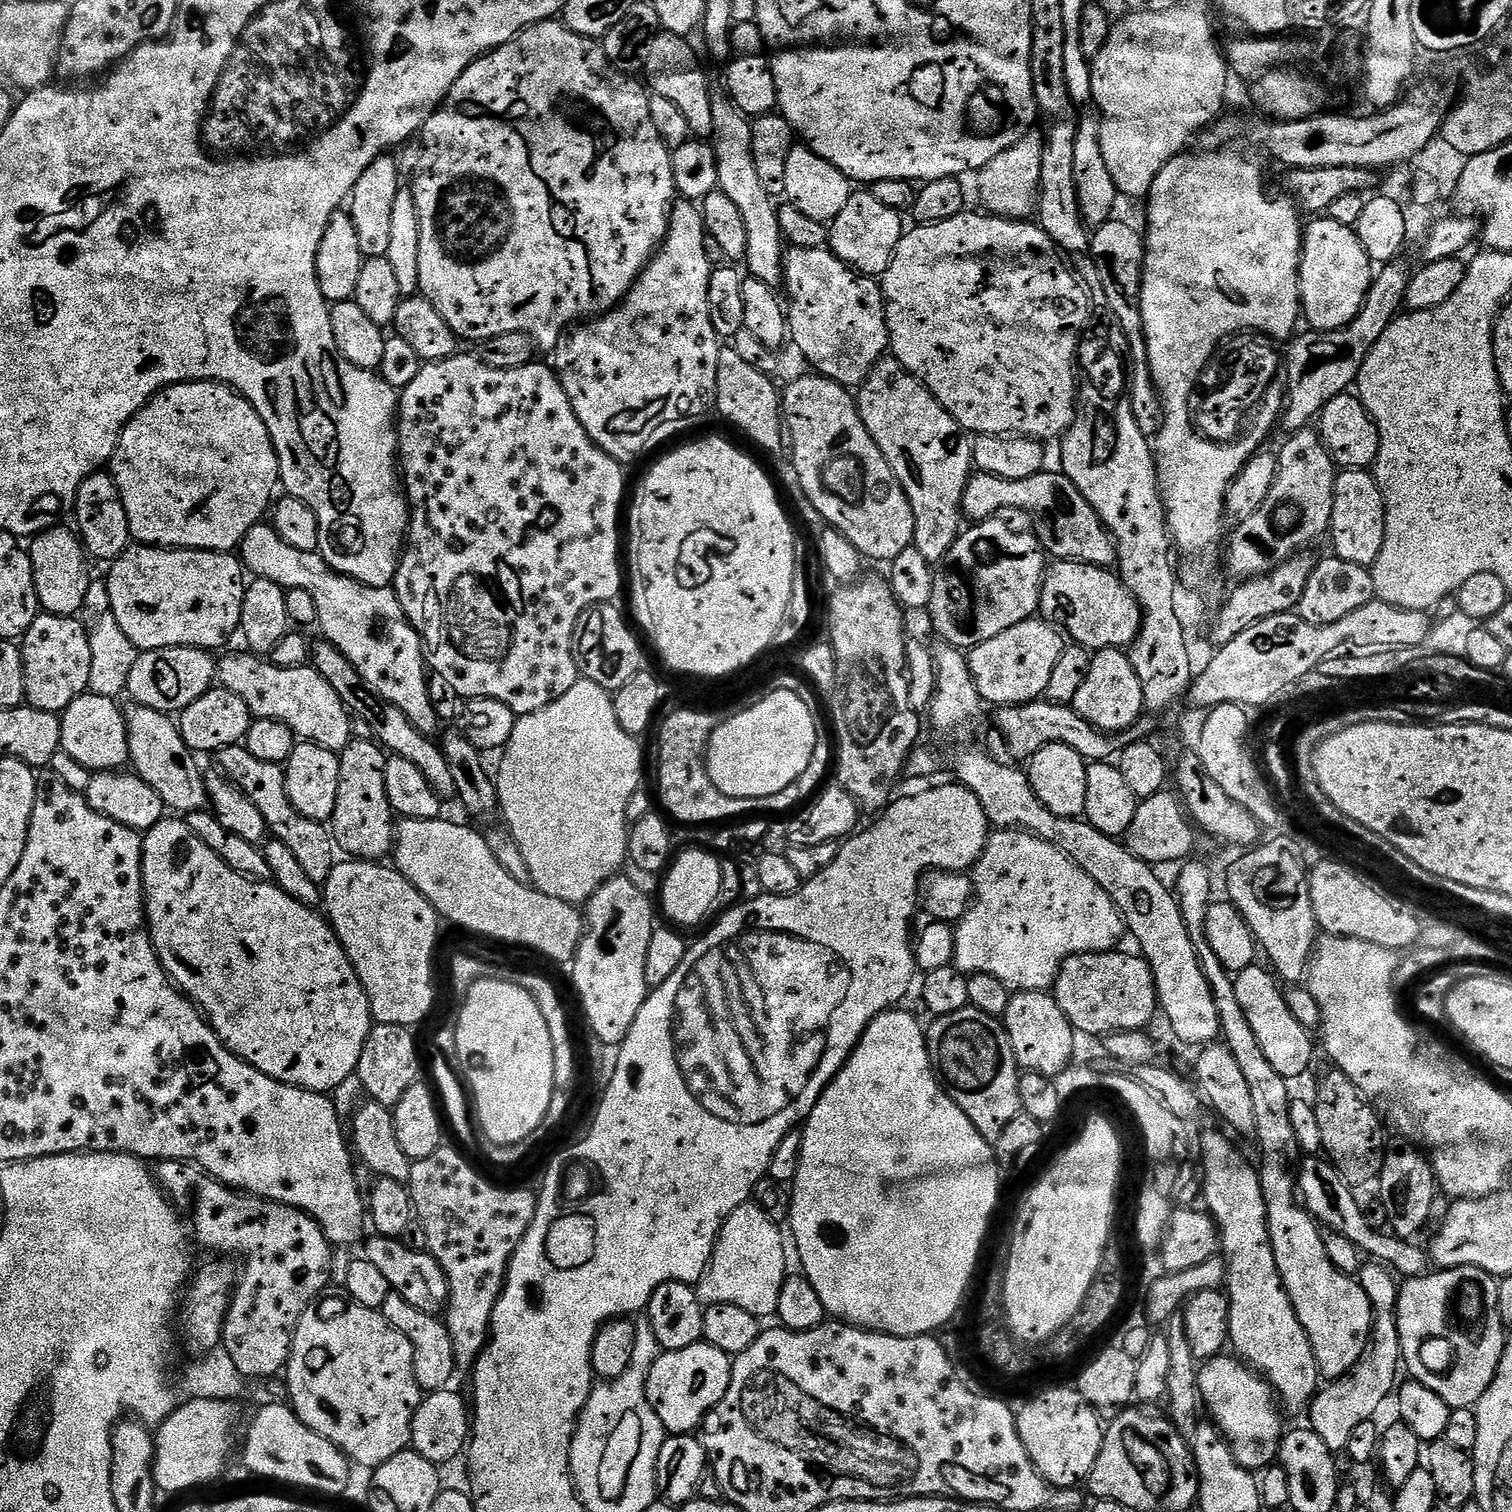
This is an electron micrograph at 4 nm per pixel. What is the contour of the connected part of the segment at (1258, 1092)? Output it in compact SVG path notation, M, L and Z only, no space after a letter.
M1196 858L1189 859L1183 865L1180 877L1174 883L1176 899L1180 901L1182 918L1186 922L1186 930L1194 942L1194 950L1200 959L1202 970L1206 974L1206 980L1210 982L1210 990L1214 994L1214 1004L1218 1006L1220 1018L1220 1036L1223 1043L1234 1054L1246 1082L1250 1085L1250 1094L1254 1101L1254 1116L1256 1122L1255 1137L1260 1138L1260 1148L1264 1151L1264 1165L1259 1165L1258 1171L1262 1182L1262 1194L1268 1211L1268 1237L1274 1250L1274 1258L1278 1262L1280 1277L1284 1288L1290 1294L1290 1302L1296 1308L1298 1322L1306 1330L1310 1338L1310 1346L1314 1346L1314 1358L1318 1358L1321 1377L1331 1382L1347 1376L1354 1365L1364 1357L1368 1350L1368 1342L1372 1335L1372 1303L1366 1298L1366 1290L1362 1290L1359 1279L1338 1270L1331 1262L1324 1245L1324 1235L1321 1225L1308 1213L1301 1197L1298 1195L1298 1173L1302 1168L1302 1153L1298 1134L1294 1132L1294 1122L1290 1120L1292 1110L1293 1093L1288 1093L1289 1081L1285 1080L1278 1070L1266 1058L1262 1046L1258 1046L1258 1038L1254 1038L1254 1030L1250 1030L1250 1022L1242 1011L1242 1005L1234 994L1234 976L1227 972L1218 962L1218 954L1210 948L1210 942L1206 942L1206 910L1214 903L1212 896L1212 872L1204 864L1199 864Z

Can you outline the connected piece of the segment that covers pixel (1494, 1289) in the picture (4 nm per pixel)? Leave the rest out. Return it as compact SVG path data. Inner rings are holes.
M1474 1266L1432 1270L1426 1276L1413 1276L1400 1284L1396 1321L1403 1367L1411 1379L1434 1390L1434 1394L1438 1394L1438 1398L1442 1398L1442 1402L1446 1402L1451 1409L1475 1409L1496 1377L1506 1339L1506 1325L1498 1310L1499 1285L1497 1277Z

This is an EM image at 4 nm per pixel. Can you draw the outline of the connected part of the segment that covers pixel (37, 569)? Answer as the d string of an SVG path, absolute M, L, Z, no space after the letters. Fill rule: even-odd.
M63 527L47 528L31 541L30 547L36 593L41 609L50 616L76 616L84 608L86 590L90 583L90 557L84 551L79 535L71 527Z

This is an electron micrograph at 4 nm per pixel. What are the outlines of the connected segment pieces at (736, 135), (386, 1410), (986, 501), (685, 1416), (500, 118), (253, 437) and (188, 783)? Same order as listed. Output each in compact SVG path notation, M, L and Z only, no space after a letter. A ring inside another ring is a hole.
M716 90L713 91L712 101L710 102L710 111L714 113L714 130L712 131L710 137L710 143L714 154L718 158L718 182L720 183L719 191L722 191L726 194L726 198L730 198L730 202L734 202L734 206L738 206L738 210L742 214L742 222L746 222L746 254L743 258L743 263L748 264L747 275L754 280L761 280L767 284L776 286L781 283L784 279L784 254L786 251L786 241L784 238L784 231L780 229L780 213L778 211L777 201L770 194L766 194L766 190L762 187L762 181L758 178L758 169L754 166L754 142L752 141L752 120L749 117L745 116L743 112L740 111L740 107L735 104L731 96L728 95L727 91Z
M348 1306L337 1316L319 1316L315 1307L308 1308L298 1322L292 1353L288 1359L288 1396L296 1417L310 1430L338 1446L353 1465L375 1470L394 1454L405 1451L412 1442L412 1423L422 1393L414 1378L414 1346L390 1322L383 1311Z
M1045 470L1022 479L1002 479L996 475L975 473L968 481L963 494L963 515L971 521L993 519L1004 510L1026 510L1036 514L1034 531L1045 553L1053 561L1081 560L1083 564L1093 564L1099 568L1111 569L1116 562L1116 541L1102 518L1082 498L1078 486L1059 471Z
M707 1342L686 1346L686 1350L661 1351L650 1366L650 1378L646 1382L646 1398L654 1406L654 1414L662 1422L665 1433L687 1436L703 1425L704 1419L722 1402L732 1381L733 1357Z
M556 18L539 20L537 24L531 24L530 27L523 28L510 42L498 46L494 51L487 52L484 56L478 56L475 62L460 75L458 82L454 82L454 86L449 90L448 97L445 98L444 103L424 123L422 129L424 143L424 149L422 150L423 159L419 163L416 172L410 177L410 187L414 194L414 206L418 206L418 226L422 233L418 242L419 295L425 296L434 306L434 310L438 310L438 314L442 314L442 318L446 318L446 326L450 326L450 330L454 330L454 334L461 341L483 342L494 338L498 334L521 332L536 343L537 349L541 353L551 353L561 336L565 335L566 329L569 326L575 325L585 318L603 316L604 313L612 311L624 299L626 293L632 289L634 282L640 277L641 270L651 260L652 253L663 244L664 237L668 234L668 218L672 215L672 205L678 196L676 183L674 182L674 170L672 169L672 153L662 142L658 130L654 127L653 120L650 119L649 89L641 81L640 85L636 80L639 79L635 75L620 72L616 69L606 58L603 47L593 37L574 34L574 30L570 30L563 22Z
M188 380L185 384L170 384L167 388L161 388L142 411L132 415L132 420L118 438L118 446L110 461L110 474L118 486L118 494L122 494L122 506L126 506L126 518L133 541L158 548L193 548L203 552L231 553L239 549L242 538L246 538L252 527L265 519L274 500L272 491L280 484L280 463L274 442L266 430L266 422L262 422L258 410L250 406L246 397L216 380Z
M135 702L129 703L129 708L124 712L124 721L128 727L128 759L130 761L131 771L162 798L167 809L178 811L178 814L187 814L189 812L203 811L209 805L207 786L204 785L204 775L202 767L198 761L197 753L186 746L186 742L180 736L180 730L177 721L169 713L150 710L150 706L142 706Z

